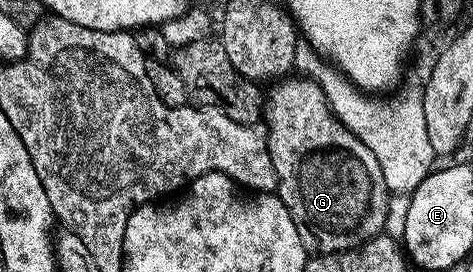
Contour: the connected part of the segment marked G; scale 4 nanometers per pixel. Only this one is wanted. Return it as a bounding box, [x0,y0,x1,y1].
[264,75,392,254]

